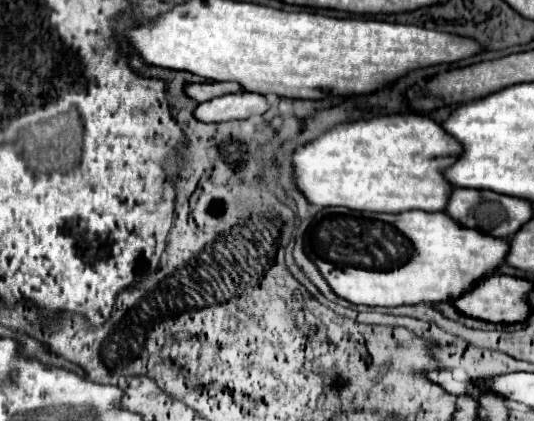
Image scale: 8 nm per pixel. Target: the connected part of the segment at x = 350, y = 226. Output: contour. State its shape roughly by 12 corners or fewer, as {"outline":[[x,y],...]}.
{"outline":[[325,207],[305,251],[339,297],[459,299],[509,241],[445,213]]}

